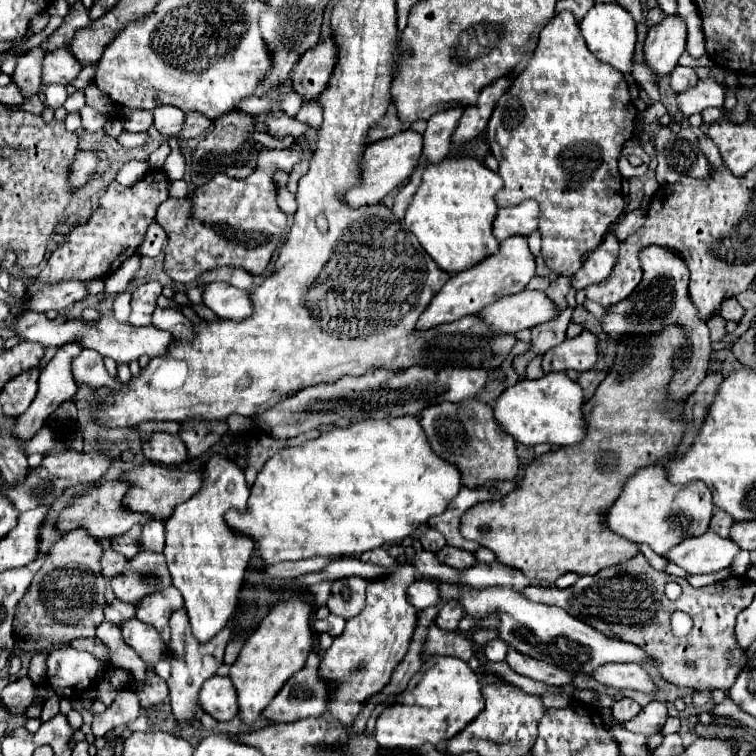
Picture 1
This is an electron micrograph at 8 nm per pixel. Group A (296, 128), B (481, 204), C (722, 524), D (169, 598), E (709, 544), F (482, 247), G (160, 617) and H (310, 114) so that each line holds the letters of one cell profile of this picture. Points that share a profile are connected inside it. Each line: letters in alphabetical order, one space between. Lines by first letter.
A
B F
C
D G
E
H

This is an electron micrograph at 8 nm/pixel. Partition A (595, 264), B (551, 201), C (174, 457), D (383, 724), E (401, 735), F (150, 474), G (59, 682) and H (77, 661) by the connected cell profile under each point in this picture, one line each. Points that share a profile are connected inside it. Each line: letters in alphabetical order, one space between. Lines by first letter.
A
B
C
D E
F
G H

